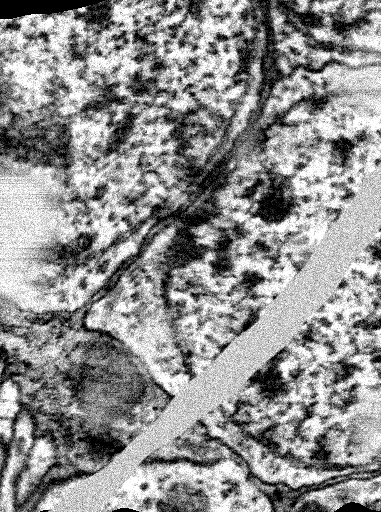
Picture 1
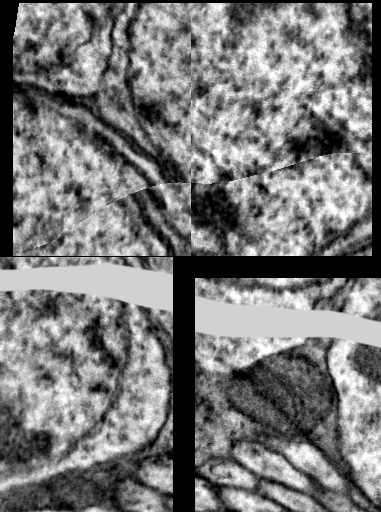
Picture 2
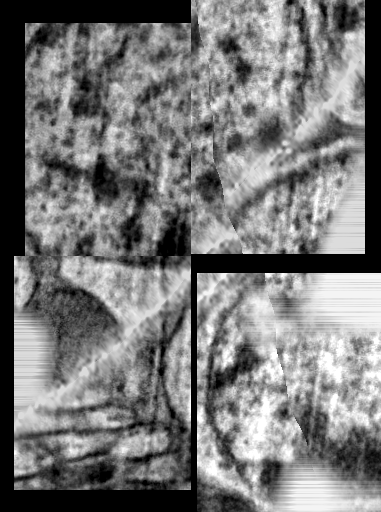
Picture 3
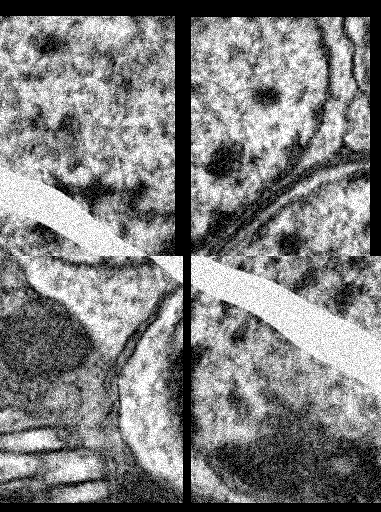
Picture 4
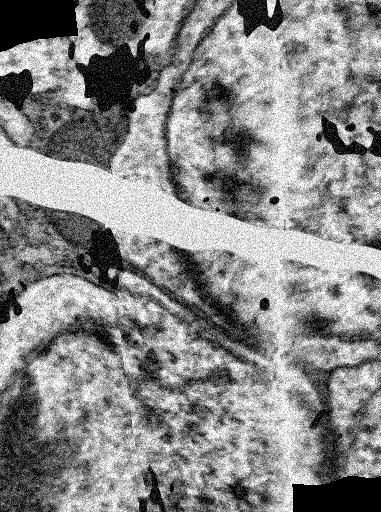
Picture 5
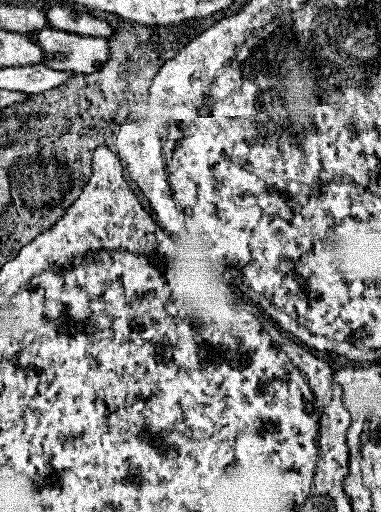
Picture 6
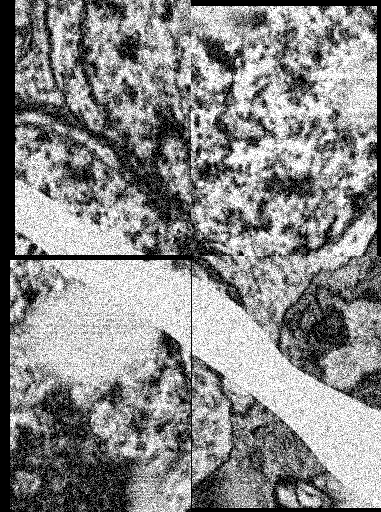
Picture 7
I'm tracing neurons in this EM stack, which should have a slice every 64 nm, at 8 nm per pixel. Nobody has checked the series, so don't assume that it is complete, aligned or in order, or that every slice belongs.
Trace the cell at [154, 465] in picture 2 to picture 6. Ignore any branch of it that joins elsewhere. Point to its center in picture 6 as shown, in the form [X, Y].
[84, 54]

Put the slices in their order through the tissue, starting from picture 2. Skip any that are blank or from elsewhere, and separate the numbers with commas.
2, 3, 5, 4, 1, 6, 7

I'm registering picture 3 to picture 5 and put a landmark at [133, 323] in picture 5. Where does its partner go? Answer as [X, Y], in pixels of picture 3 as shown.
[244, 350]

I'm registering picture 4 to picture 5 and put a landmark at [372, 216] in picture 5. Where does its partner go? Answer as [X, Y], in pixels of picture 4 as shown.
[228, 91]

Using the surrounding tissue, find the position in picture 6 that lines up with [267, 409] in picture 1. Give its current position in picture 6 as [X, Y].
[31, 322]

